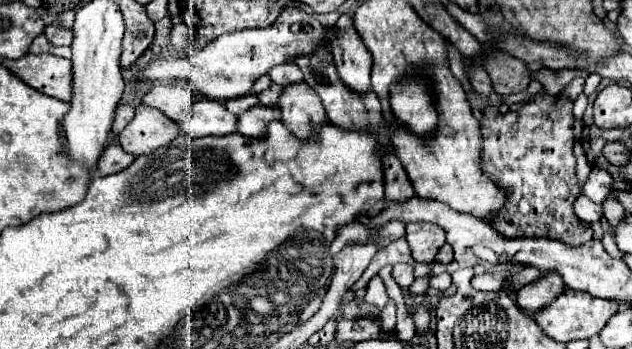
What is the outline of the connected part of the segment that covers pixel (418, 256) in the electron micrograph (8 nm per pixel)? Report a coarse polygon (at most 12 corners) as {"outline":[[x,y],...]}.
{"outline":[[407,224],[415,262],[433,262],[445,244],[443,228]]}

